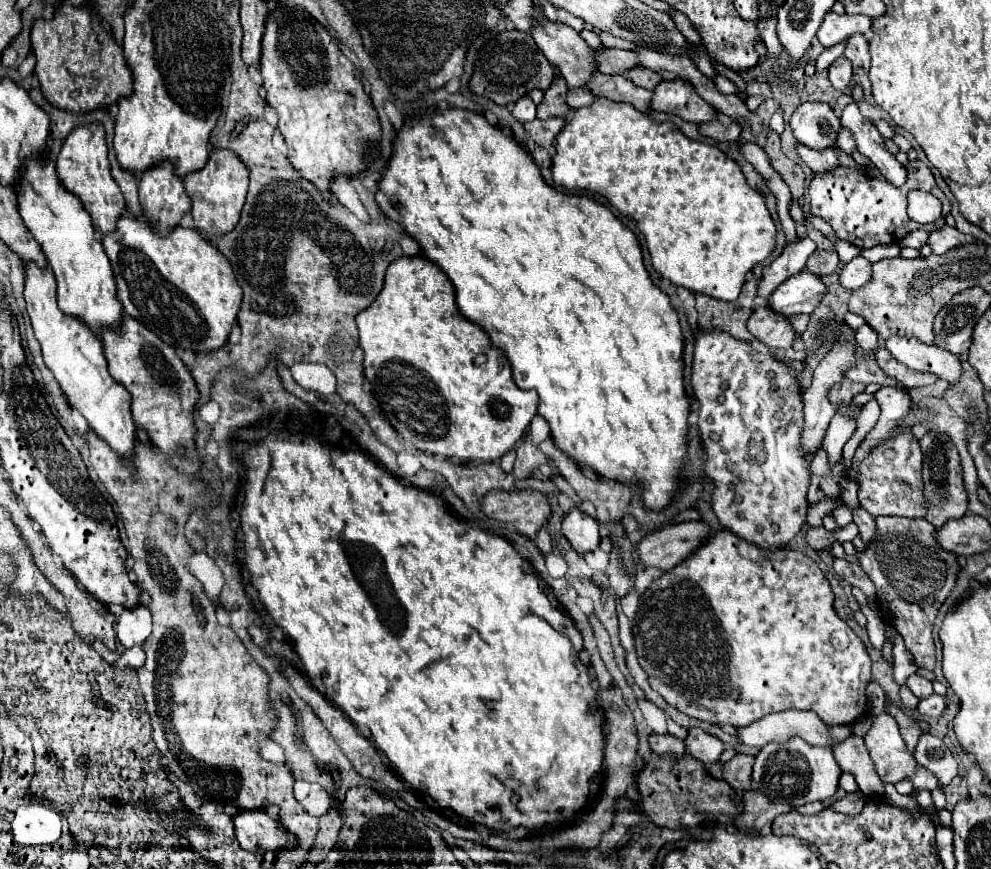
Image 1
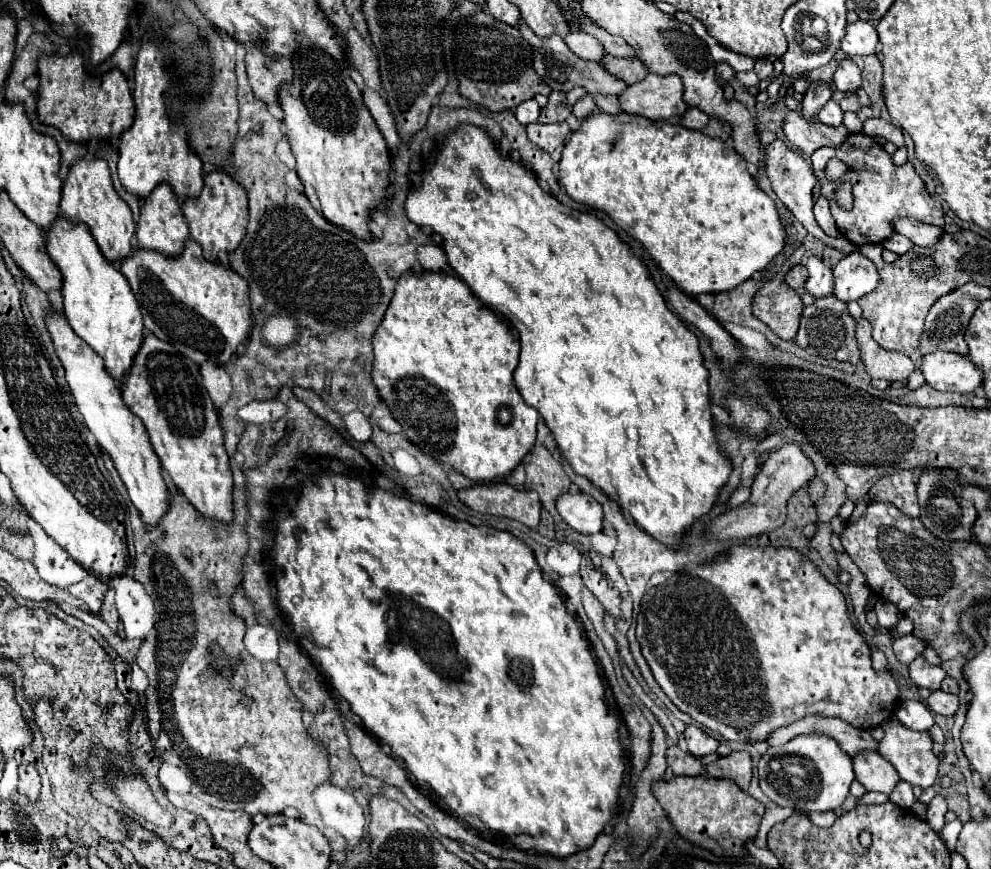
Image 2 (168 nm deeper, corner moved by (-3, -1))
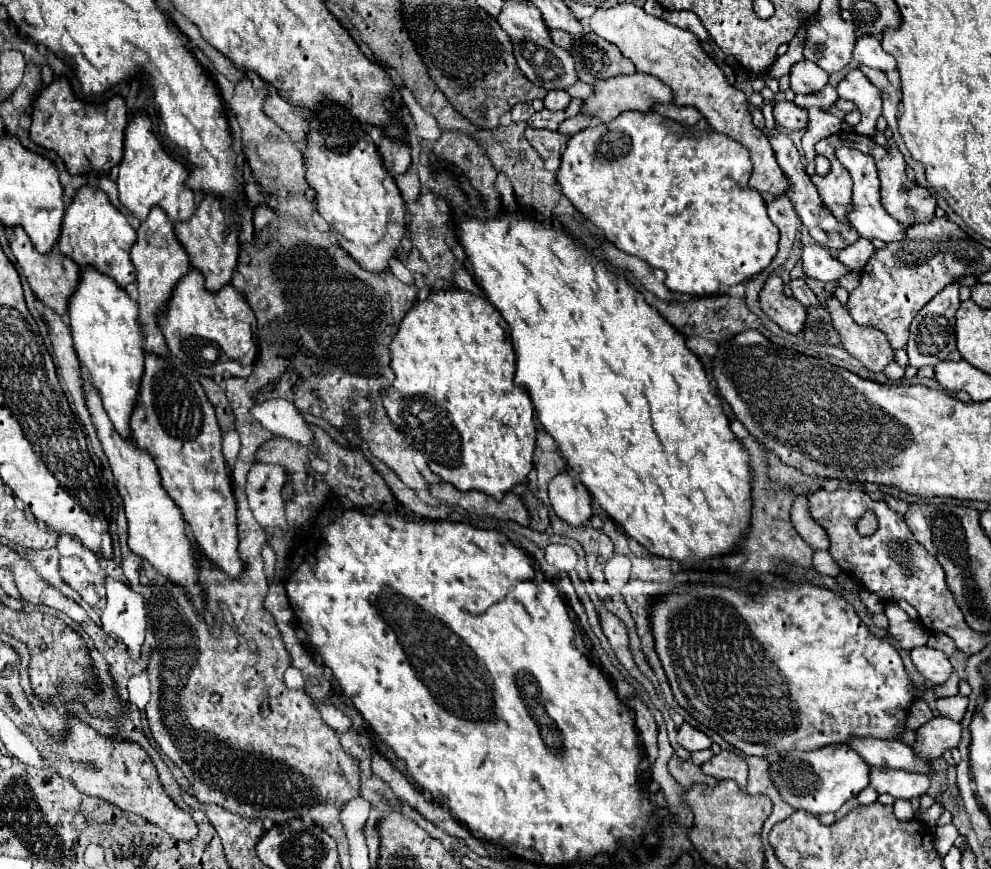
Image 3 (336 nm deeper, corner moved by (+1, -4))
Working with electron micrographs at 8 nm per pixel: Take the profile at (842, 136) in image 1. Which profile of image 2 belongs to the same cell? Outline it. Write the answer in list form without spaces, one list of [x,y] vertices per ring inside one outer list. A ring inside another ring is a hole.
[[[829,100],[819,112],[817,112],[817,118],[823,122],[823,124],[831,124],[831,126],[839,126],[841,120],[843,120],[843,112],[839,108],[839,104],[835,100]]]

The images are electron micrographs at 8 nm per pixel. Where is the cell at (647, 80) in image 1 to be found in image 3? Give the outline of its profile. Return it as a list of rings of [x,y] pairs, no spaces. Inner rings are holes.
[[[593,31],[587,35],[579,35],[579,39],[575,39],[571,55],[575,57],[579,79],[583,83],[593,85],[609,77],[635,73],[635,65],[629,59],[625,59],[613,43],[599,39]]]

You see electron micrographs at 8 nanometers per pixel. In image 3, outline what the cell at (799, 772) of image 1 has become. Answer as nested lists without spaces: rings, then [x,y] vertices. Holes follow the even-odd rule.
[[[833,743],[813,751],[791,751],[781,755],[769,765],[769,777],[787,805],[821,815],[835,813],[869,785],[869,765],[855,751],[851,751],[849,745]]]

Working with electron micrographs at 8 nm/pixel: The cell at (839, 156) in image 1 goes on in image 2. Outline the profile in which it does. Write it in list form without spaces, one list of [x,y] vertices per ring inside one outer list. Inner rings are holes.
[[[789,110],[783,122],[783,132],[801,152],[813,154],[821,146],[839,146],[847,138],[845,126],[827,126],[819,120],[803,120],[799,110]]]

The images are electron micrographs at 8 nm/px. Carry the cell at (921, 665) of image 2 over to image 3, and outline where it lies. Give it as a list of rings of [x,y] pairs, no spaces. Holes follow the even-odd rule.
[[[919,647],[911,651],[911,661],[931,685],[943,685],[953,673],[949,659],[931,647]]]

